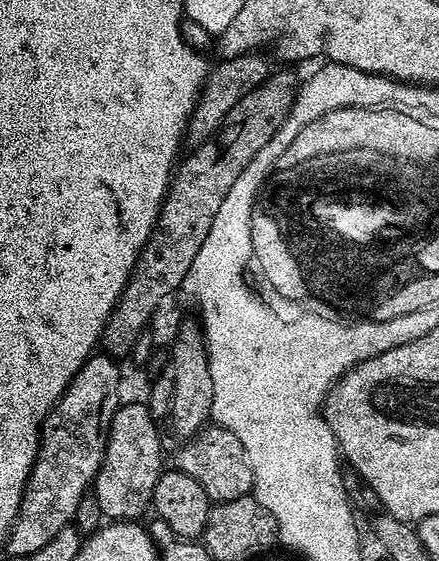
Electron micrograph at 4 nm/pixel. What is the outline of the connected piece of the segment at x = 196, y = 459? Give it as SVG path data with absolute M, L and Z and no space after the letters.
M207 424L189 443L177 450L177 468L183 473L192 475L200 487L210 496L211 502L231 501L251 496L254 492L254 476L248 463L248 455L244 451L244 443L232 435L232 431L221 425Z

